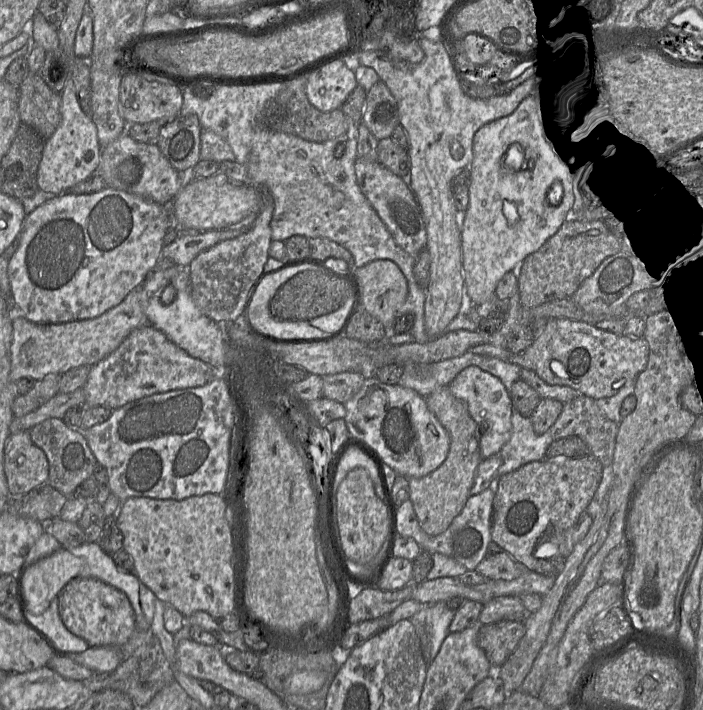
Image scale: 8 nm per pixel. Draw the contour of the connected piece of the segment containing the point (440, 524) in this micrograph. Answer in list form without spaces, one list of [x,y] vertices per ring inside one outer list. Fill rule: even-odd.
[[[443,386],[426,397],[427,406],[446,428],[450,436],[450,449],[445,461],[433,472],[422,477],[409,479],[410,500],[418,522],[428,535],[443,533],[461,512],[474,482],[478,465],[483,460],[480,453],[482,427],[472,418],[466,404],[455,397],[449,386]]]

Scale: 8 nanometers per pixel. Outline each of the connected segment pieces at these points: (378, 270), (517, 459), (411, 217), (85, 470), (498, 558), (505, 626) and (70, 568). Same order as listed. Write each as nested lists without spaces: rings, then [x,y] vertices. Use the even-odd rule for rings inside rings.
[[[374,260],[354,273],[361,290],[361,310],[383,325],[387,338],[397,310],[408,296],[405,276],[390,260]]]
[[[515,407],[512,411],[512,434],[502,447],[499,456],[502,464],[490,488],[496,491],[498,478],[533,461],[546,459],[546,452],[554,441],[549,431],[539,434],[534,430],[530,417],[523,416]]]
[[[357,158],[354,168],[361,192],[384,222],[396,244],[409,255],[417,257],[426,248],[427,233],[420,207],[409,185],[379,162],[367,162]]]
[[[50,418],[29,430],[33,443],[45,453],[49,464],[47,483],[66,496],[94,473],[98,462],[81,432],[69,428],[60,418]]]
[[[504,551],[489,553],[475,569],[488,579],[514,580],[529,569],[516,558]]]
[[[504,620],[486,624],[480,627],[478,645],[491,665],[500,667],[514,652],[524,634],[522,621]]]
[[[94,542],[94,545],[60,548],[25,567],[19,574],[19,596],[24,607],[24,621],[35,628],[56,653],[81,653],[90,647],[84,639],[65,627],[59,614],[58,595],[68,582],[77,577],[96,578],[122,591],[129,599],[137,617],[137,630],[150,632],[156,597],[134,572],[126,572],[118,568],[111,555],[104,552],[97,542]]]

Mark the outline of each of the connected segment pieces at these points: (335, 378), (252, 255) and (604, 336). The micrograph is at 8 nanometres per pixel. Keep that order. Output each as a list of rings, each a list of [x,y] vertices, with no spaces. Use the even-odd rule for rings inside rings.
[[[342,372],[322,377],[322,397],[345,404],[360,390],[365,375]]]
[[[263,192],[263,207],[253,224],[236,238],[222,241],[198,254],[189,264],[191,295],[198,309],[217,323],[233,322],[244,316],[254,287],[264,275],[269,258],[272,198]]]
[[[550,318],[543,332],[537,336],[531,345],[521,353],[514,353],[509,362],[518,364],[521,368],[529,368],[552,385],[568,385],[578,390],[581,394],[595,400],[617,394],[627,383],[636,380],[638,375],[645,370],[649,358],[649,344],[644,337],[631,338],[618,335],[614,332],[603,330],[596,324],[569,318]],[[560,361],[567,371],[567,377],[561,378],[551,368],[551,362]]]

